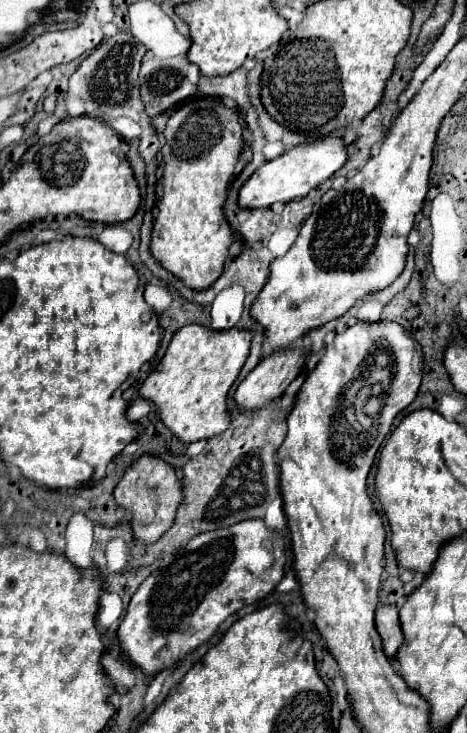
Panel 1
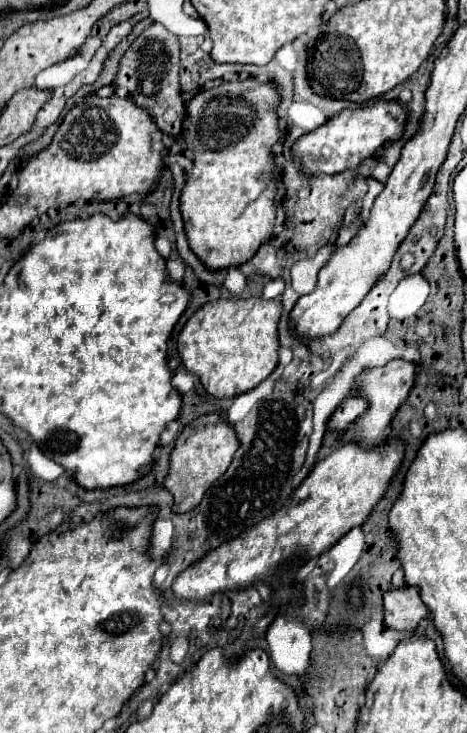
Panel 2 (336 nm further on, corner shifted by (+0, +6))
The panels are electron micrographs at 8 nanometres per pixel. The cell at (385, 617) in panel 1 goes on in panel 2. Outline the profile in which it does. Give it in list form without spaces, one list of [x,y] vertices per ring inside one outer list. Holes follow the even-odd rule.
[[[405,586],[385,592],[385,624],[401,632],[415,632],[419,622],[427,618],[429,608],[419,596],[419,588]]]

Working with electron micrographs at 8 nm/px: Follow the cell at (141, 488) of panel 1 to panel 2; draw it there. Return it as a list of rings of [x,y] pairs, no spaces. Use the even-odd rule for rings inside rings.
[[[205,414],[185,426],[171,452],[171,466],[165,480],[165,488],[175,496],[173,512],[191,512],[201,502],[211,484],[225,474],[237,448],[239,438],[235,434],[235,428],[221,414]]]

